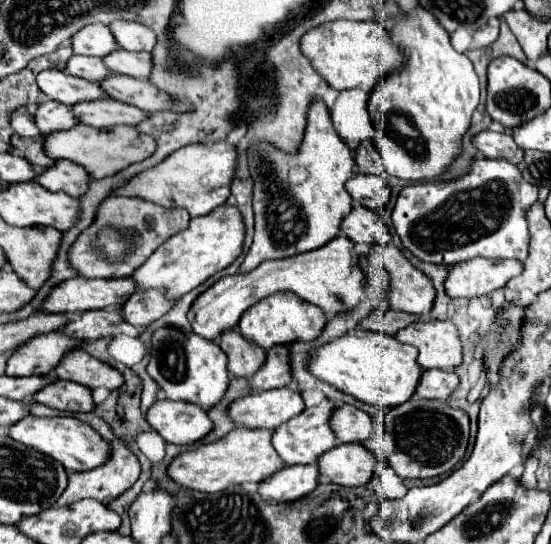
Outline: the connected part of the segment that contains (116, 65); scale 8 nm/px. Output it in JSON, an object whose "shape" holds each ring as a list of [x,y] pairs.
{"shape":[[[118,49],[110,55],[106,55],[104,63],[114,73],[130,75],[136,79],[146,79],[146,81],[150,79],[150,73],[154,67],[150,53],[134,53],[134,51],[124,51],[124,49]]]}

